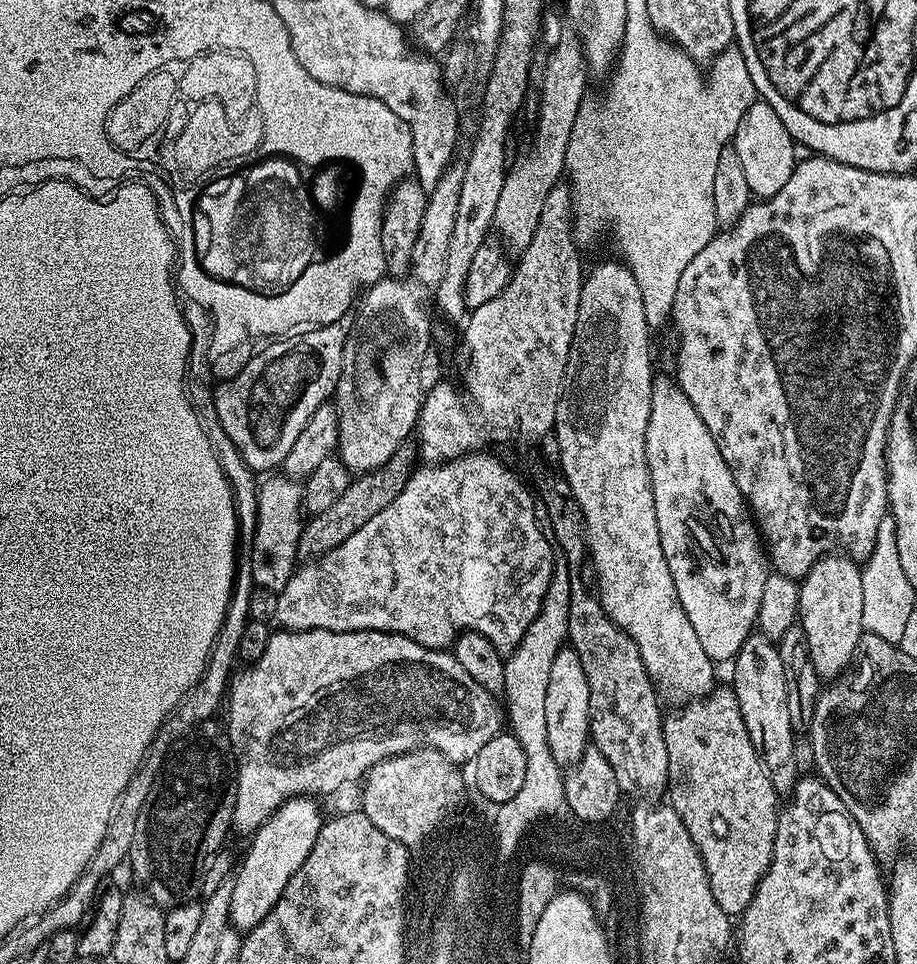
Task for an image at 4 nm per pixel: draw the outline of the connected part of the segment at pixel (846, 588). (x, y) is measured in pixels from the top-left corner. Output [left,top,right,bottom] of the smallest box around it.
[798,554,864,681]

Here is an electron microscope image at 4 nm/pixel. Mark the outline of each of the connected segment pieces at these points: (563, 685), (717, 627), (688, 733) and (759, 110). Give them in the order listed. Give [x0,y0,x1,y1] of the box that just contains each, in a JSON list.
[[544,646,590,766],[646,375,770,662],[663,686,778,918],[734,102,798,198]]

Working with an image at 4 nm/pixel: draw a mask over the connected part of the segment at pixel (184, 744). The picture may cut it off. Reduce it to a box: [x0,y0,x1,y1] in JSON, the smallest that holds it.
[128,722,236,910]

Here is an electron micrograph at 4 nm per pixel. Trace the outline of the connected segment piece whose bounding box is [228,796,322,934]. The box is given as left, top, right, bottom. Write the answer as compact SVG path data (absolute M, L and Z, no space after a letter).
M296 796L285 801L251 837L252 845L249 846L244 861L241 864L239 861L238 871L231 881L232 893L230 894L228 918L235 931L247 934L254 926L258 926L258 922L262 922L262 918L266 918L266 914L270 914L270 910L274 906L274 902L278 902L282 890L286 890L286 882L290 882L290 878L298 870L298 866L302 866L302 862L306 862L306 854L310 854L310 850L314 850L314 842L318 838L322 823L320 808L316 804L319 803L307 796Z

